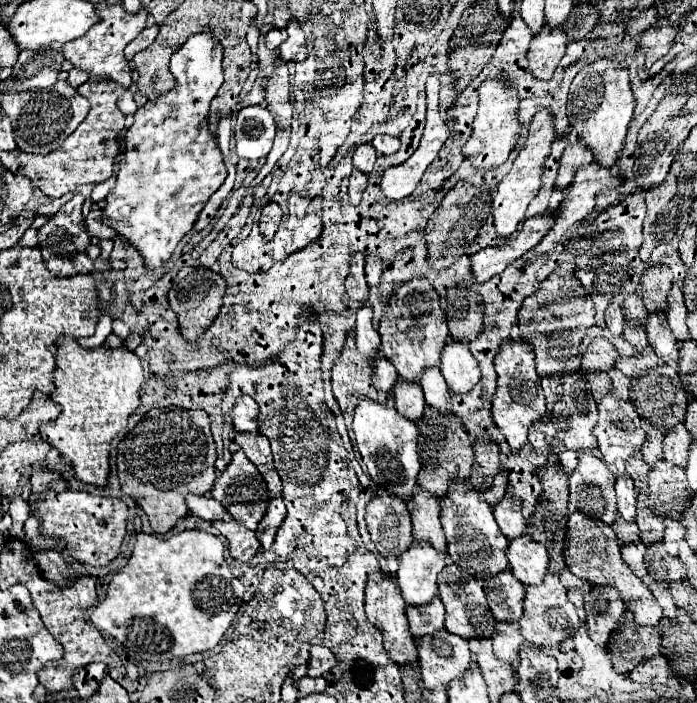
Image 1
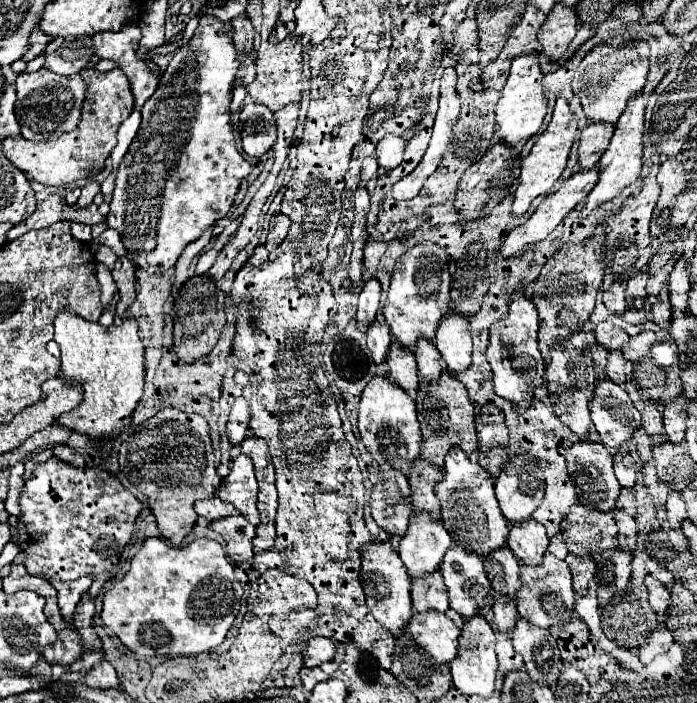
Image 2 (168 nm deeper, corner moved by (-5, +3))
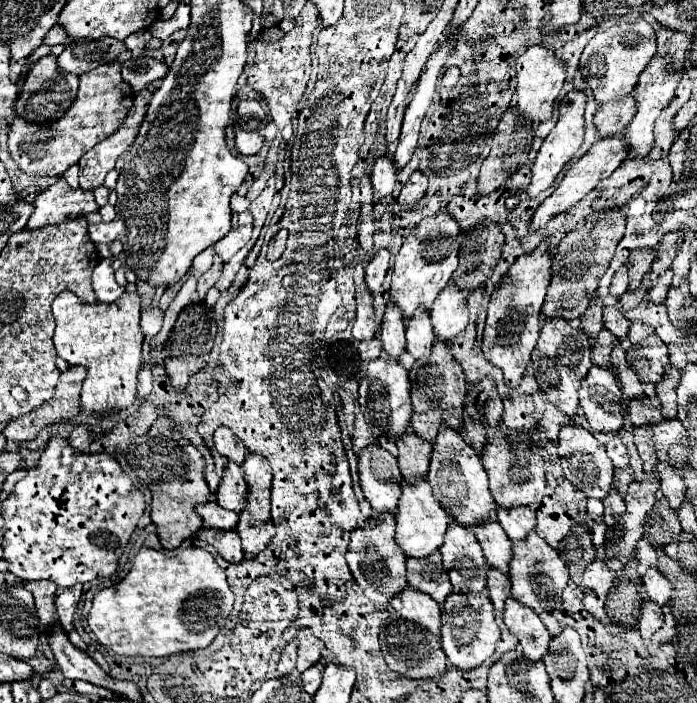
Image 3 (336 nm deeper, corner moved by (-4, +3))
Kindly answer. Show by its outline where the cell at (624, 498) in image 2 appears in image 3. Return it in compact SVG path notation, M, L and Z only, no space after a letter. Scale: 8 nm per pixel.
M616 468L614 470L614 488L624 496L628 490L628 482L634 478L632 468Z

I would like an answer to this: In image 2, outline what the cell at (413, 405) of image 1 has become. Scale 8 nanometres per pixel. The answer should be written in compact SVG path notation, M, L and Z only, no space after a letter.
M393 342L391 352L387 356L387 366L389 366L389 378L393 378L393 382L399 384L399 388L403 388L409 396L415 398L419 386L415 354L403 350L399 344Z

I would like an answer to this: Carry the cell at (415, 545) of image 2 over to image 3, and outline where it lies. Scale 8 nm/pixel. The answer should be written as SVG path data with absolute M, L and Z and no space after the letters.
M428 480L402 486L402 496L396 508L396 542L406 556L422 558L436 552L442 546L448 522L450 522L448 512L434 498Z

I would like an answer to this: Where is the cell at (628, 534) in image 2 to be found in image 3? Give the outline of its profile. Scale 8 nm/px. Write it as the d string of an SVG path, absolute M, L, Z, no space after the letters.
M618 490L610 492L610 496L604 500L604 522L614 524L616 516L622 516L624 510L626 510L624 498L618 494Z

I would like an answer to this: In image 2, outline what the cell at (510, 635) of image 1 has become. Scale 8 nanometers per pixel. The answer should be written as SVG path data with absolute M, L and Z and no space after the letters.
M497 596L495 604L493 604L493 620L501 634L511 634L519 620L515 600L507 598L507 596Z

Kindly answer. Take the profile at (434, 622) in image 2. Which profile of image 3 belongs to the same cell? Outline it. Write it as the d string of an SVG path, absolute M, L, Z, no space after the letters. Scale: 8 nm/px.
M406 586L406 592L398 592L398 596L390 600L390 608L398 616L428 628L432 634L440 634L440 604L424 592L414 592L414 588Z

